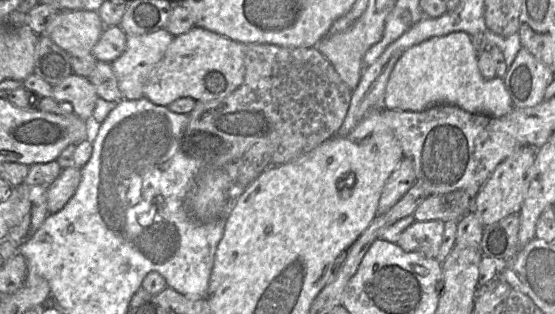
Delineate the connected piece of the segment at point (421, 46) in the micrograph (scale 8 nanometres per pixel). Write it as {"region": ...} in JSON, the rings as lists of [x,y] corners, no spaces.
{"region":[[[452,32],[432,37],[405,51],[396,62],[386,85],[383,108],[397,111],[421,112],[435,105],[455,105],[472,114],[501,118],[514,109],[502,78],[485,79],[478,68],[478,56],[471,36],[465,32]]]}

